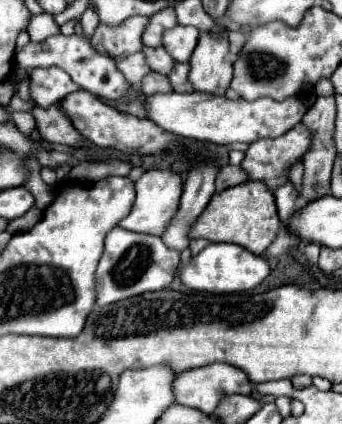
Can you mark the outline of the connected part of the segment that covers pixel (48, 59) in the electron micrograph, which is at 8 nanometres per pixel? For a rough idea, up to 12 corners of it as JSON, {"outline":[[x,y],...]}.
{"outline":[[82,35],[16,53],[16,67],[60,67],[100,99],[130,93],[112,57]]}

